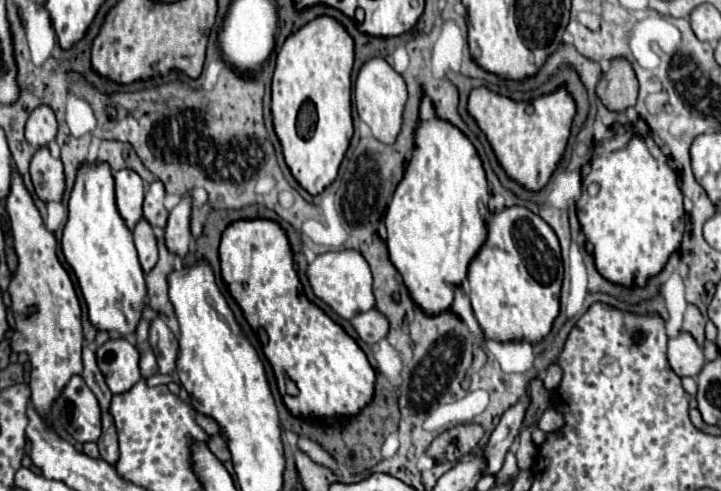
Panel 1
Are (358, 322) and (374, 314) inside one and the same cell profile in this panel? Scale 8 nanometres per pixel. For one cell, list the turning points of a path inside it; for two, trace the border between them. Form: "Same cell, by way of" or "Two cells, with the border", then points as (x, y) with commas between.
Same cell, by way of (366, 319)

